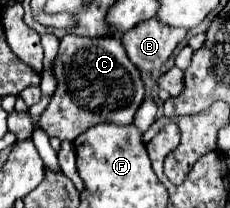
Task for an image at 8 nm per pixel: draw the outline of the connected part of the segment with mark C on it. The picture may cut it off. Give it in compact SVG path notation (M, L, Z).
M65 36L59 42L57 58L53 60L57 90L39 120L39 126L59 140L75 140L83 130L99 124L131 124L135 112L145 98L139 68L129 62L129 56L117 38L83 38Z

